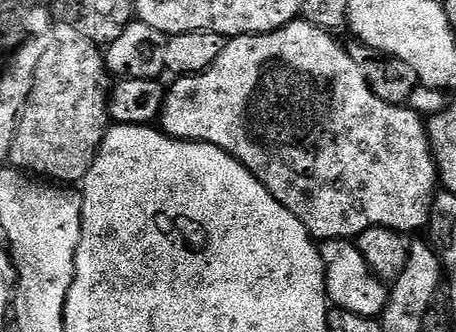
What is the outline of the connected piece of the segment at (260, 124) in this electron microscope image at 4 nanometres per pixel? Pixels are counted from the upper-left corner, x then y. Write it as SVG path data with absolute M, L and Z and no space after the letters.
M298 19L270 33L252 33L226 40L223 55L215 59L211 68L190 77L178 77L172 82L173 86L168 86L159 118L160 128L168 137L177 137L180 141L202 141L230 153L264 183L267 191L271 191L271 195L275 195L275 199L279 199L279 203L283 203L283 207L287 207L287 211L291 211L291 215L295 215L295 219L307 227L310 237L318 242L356 239L371 227L387 227L396 233L413 235L416 229L424 230L428 226L429 210L433 208L433 198L439 189L437 162L429 146L426 122L420 121L412 113L412 108L383 103L383 99L376 97L359 63L355 63L352 52L348 48L344 49L337 39L327 30Z

